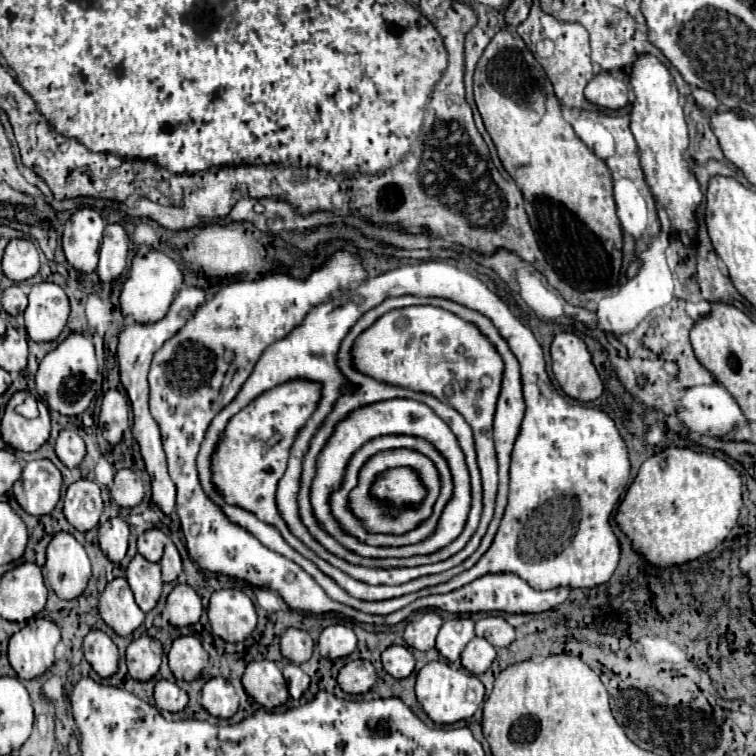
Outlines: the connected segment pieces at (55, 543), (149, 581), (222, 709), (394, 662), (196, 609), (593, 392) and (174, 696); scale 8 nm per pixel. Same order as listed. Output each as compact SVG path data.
M60 531L46 549L48 583L60 599L76 599L90 579L90 559L74 535Z
M136 555L128 569L126 569L126 579L130 583L130 589L136 597L138 607L148 613L154 609L162 595L162 579L160 579L160 565L150 563L146 557Z
M212 677L204 683L202 687L202 707L220 719L228 719L236 713L238 709L238 697L230 681L224 677Z
M390 645L382 653L382 665L392 677L402 679L402 677L408 677L414 671L414 657L412 657L408 647L404 647L404 645Z
M178 583L168 595L162 615L174 627L194 625L202 615L202 601L188 583Z
M558 333L550 347L552 371L564 393L578 401L594 401L602 395L604 383L592 363L586 343L575 333Z
M160 679L154 687L154 699L156 699L156 707L164 709L164 711L182 711L188 703L188 695L184 689L180 689L176 683Z

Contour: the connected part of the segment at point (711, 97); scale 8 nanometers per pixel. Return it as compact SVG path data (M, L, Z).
M692 89L692 97L704 107L704 109L710 109L710 111L716 111L720 101L716 99L716 95L712 91L706 91L706 89Z

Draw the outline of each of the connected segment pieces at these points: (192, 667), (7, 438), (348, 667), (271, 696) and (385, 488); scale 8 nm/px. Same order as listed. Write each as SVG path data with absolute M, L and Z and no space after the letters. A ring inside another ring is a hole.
M182 635L174 639L168 651L168 661L176 679L192 681L200 677L200 673L208 667L208 653L204 651L200 639L192 635Z
M18 391L6 405L2 417L2 439L10 447L18 451L36 451L50 437L50 415L44 403L38 405L40 415L36 419L26 419L16 413L16 405L20 405L28 397L26 391Z
M364 659L348 661L338 673L338 685L346 693L354 693L354 695L366 693L374 683L376 683L376 669L372 667L370 661Z
M268 659L250 661L242 675L242 685L246 693L266 709L274 709L288 699L288 687L280 667Z
M400 467L390 469L377 477L372 486L372 495L379 500L390 501L392 505L412 505L420 503L426 495L424 487L418 483L418 475L412 469Z

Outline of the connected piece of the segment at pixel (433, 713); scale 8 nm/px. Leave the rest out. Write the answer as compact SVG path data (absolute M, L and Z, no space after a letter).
M430 661L416 675L416 697L434 723L450 725L468 719L476 713L476 709L484 701L484 685L474 673L468 673L464 669L452 669L444 661Z

